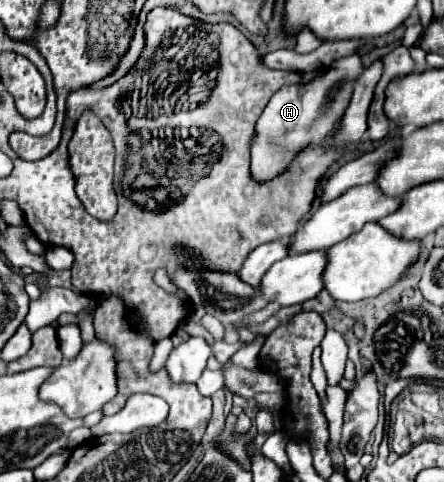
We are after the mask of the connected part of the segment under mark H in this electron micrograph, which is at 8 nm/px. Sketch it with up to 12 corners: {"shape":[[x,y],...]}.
{"shape":[[361,58],[279,88],[257,122],[253,178],[273,180],[345,114]]}

